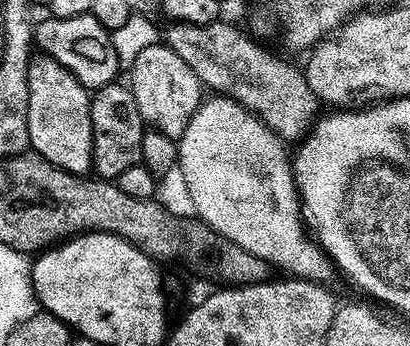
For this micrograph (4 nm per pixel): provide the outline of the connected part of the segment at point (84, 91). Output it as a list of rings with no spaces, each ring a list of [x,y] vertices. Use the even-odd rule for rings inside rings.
[[[46,57],[34,60],[29,69],[29,147],[45,161],[57,165],[63,171],[74,175],[86,176],[92,170],[93,157],[93,121],[91,120],[91,95],[88,88],[83,87],[77,77],[73,77],[59,63]]]

